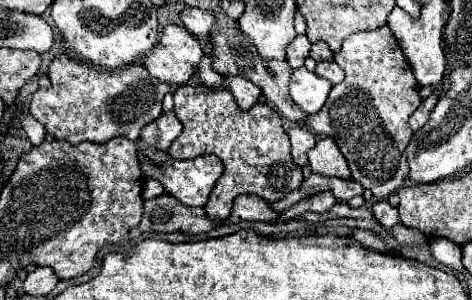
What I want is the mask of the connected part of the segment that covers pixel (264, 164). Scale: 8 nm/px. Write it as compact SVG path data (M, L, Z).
M180 86L174 92L174 112L184 124L182 134L168 148L172 158L196 158L214 154L224 162L224 174L216 182L208 204L206 216L212 222L222 222L230 216L234 198L240 194L256 194L268 202L282 200L302 184L302 168L290 158L290 140L282 128L280 116L266 104L256 104L248 112L240 110L228 90L208 92L202 86Z

